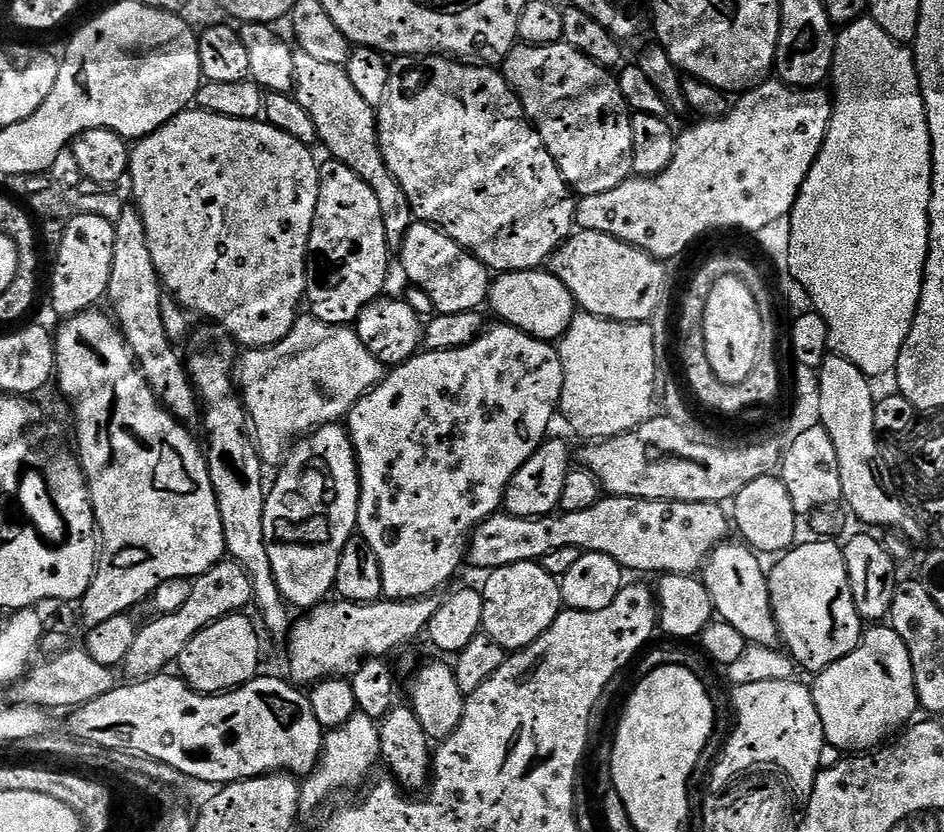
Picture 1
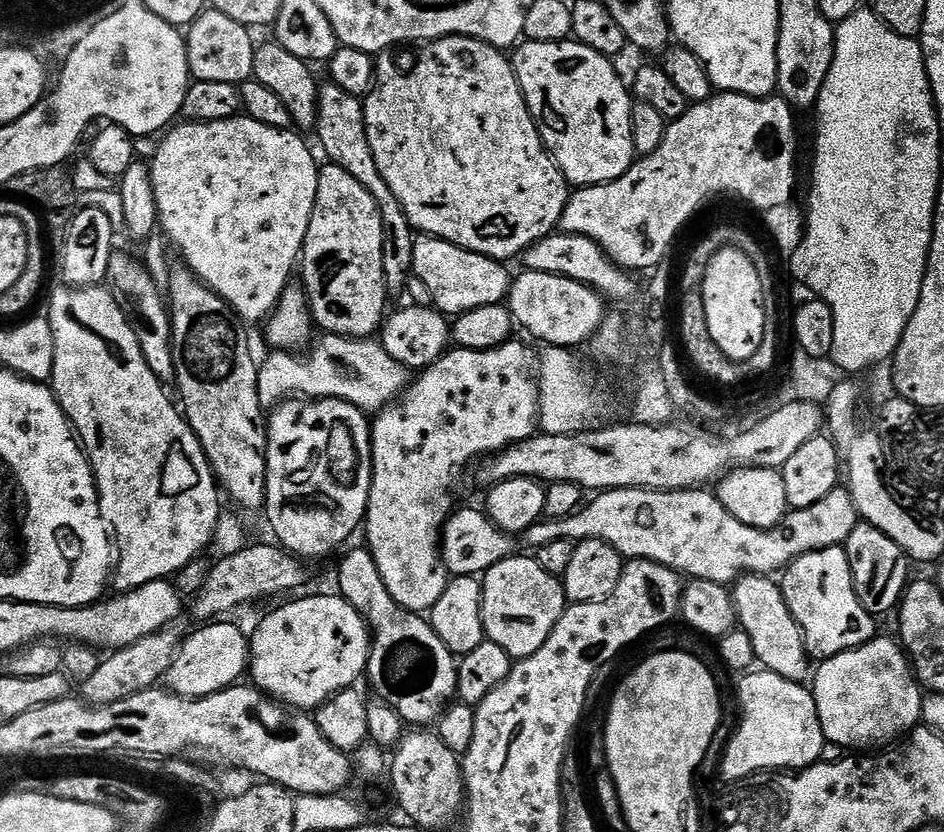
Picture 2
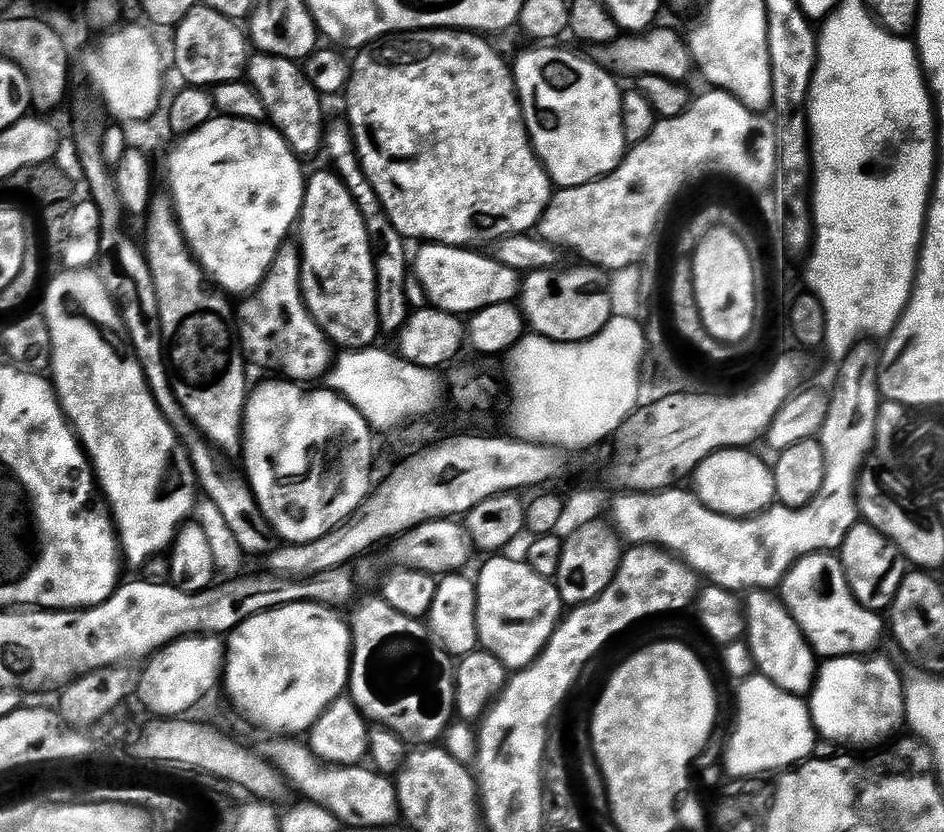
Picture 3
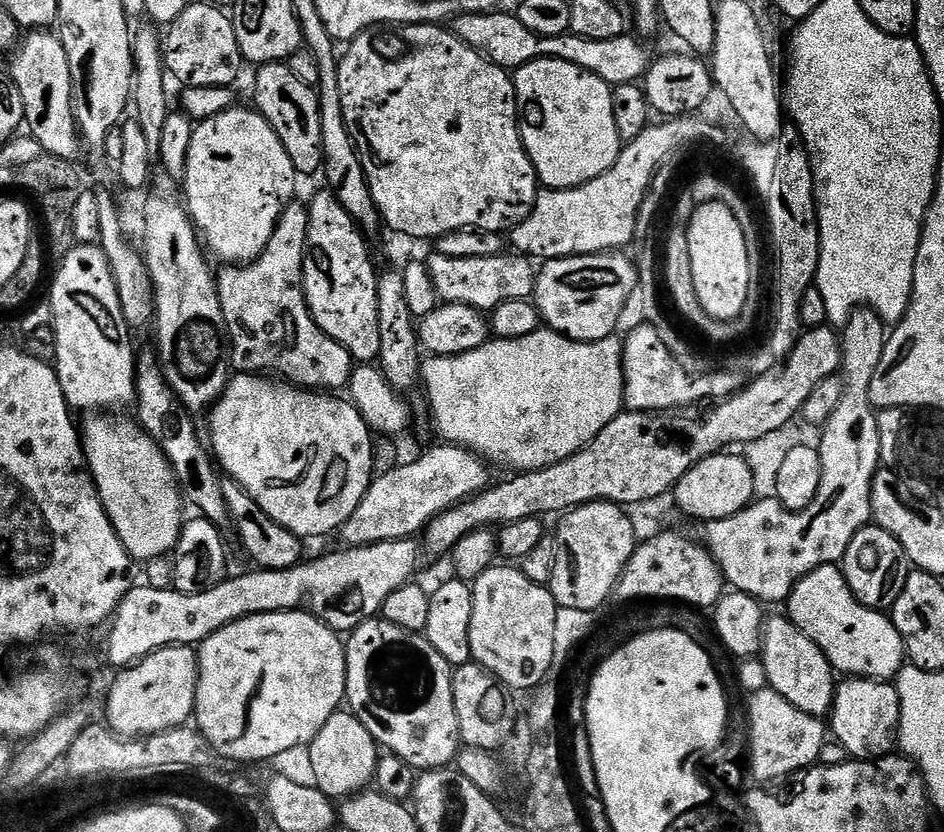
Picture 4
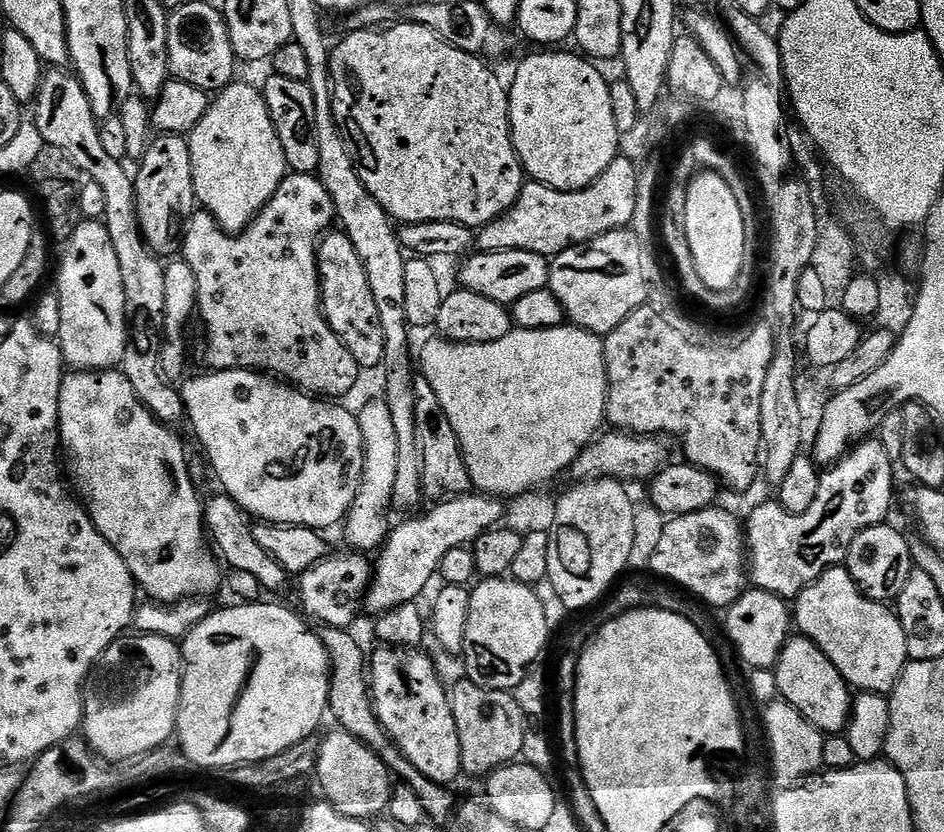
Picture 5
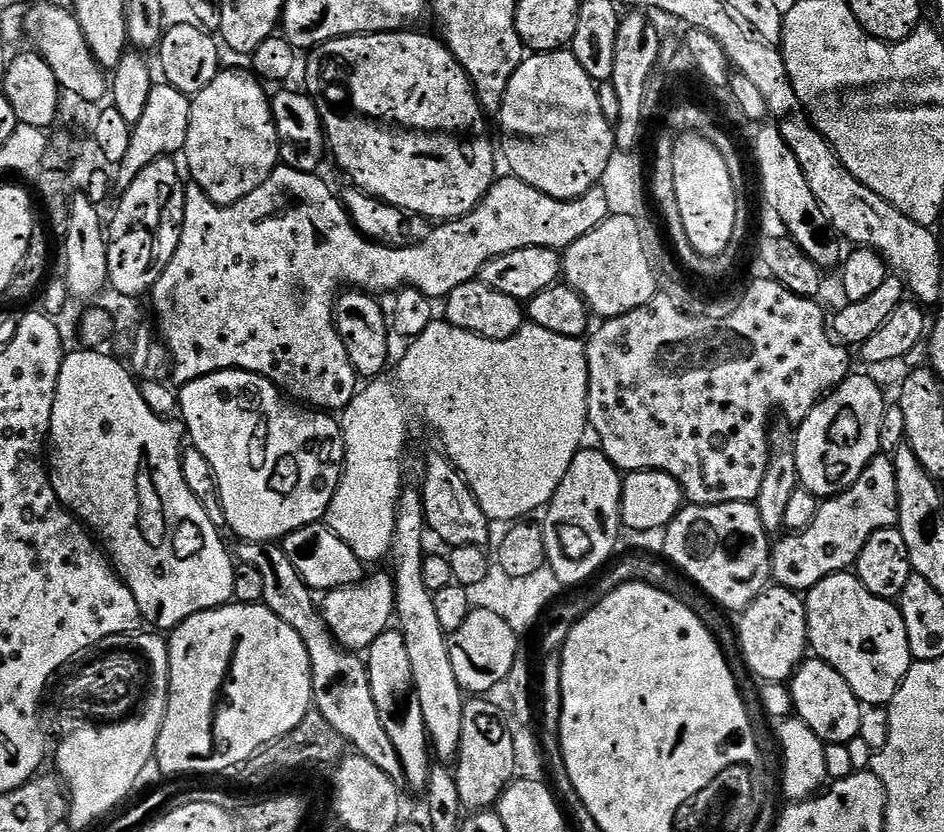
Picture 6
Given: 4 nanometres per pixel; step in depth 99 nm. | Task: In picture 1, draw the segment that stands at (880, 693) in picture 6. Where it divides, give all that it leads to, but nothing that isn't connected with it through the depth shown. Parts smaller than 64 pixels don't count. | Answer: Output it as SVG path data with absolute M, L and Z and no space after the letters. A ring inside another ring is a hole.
M815 538L809 544L797 543L779 557L780 560L768 572L768 589L770 600L780 627L780 637L786 647L788 656L797 665L811 674L819 674L834 662L838 662L846 654L850 654L861 642L862 621L854 606L854 598L850 590L850 578L846 570L843 547L832 538Z

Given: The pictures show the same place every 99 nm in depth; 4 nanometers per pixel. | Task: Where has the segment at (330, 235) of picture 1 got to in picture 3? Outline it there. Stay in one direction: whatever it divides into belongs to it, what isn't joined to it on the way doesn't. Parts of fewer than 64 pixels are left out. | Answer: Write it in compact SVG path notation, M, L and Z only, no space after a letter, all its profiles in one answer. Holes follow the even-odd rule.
M335 171L316 172L307 177L304 185L304 204L300 208L300 219L298 221L298 232L300 240L298 247L302 253L300 258L300 288L304 291L304 305L308 307L308 313L316 319L316 324L328 335L333 345L344 347L344 350L355 350L357 348L371 348L377 343L376 336L381 335L380 319L378 318L378 302L376 301L376 258L372 250L372 243L366 230L366 222L350 194L350 190L344 185L344 181L336 175Z

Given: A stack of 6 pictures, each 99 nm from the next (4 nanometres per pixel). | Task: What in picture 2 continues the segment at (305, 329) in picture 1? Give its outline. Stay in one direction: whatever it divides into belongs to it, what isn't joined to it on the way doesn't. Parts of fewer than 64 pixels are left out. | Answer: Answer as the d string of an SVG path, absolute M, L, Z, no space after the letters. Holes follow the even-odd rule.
M331 334L321 337L320 341L317 339L303 354L277 351L268 354L272 356L265 358L264 365L259 365L256 374L256 390L261 405L275 406L292 397L307 401L344 400L347 404L353 404L355 408L372 414L387 408L407 389L410 383L409 369L394 362L394 358L390 358L390 354L386 354L375 339L349 340L347 336ZM304 354L305 356L300 356ZM347 360L348 369L344 372ZM344 380L348 383L348 388L344 385Z

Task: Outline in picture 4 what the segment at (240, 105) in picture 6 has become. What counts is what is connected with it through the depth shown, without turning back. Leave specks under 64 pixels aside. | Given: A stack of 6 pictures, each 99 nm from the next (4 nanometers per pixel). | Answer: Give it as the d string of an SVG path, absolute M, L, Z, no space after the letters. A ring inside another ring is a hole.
M233 106L209 120L199 121L193 127L182 173L182 196L188 215L192 217L207 251L221 256L224 262L251 262L264 251L281 212L293 199L292 191L298 181L298 173L290 162L290 154L286 154L286 146L278 142L278 134L274 134L266 118L251 107L240 107Z

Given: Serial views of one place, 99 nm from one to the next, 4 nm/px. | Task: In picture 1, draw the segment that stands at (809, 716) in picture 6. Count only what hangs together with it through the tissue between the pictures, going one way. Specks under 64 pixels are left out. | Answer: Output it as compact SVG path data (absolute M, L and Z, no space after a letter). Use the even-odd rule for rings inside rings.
M732 543L719 544L702 569L702 579L712 599L715 615L723 623L734 626L749 645L775 649L782 639L770 600L768 572L760 565L761 557L749 545Z

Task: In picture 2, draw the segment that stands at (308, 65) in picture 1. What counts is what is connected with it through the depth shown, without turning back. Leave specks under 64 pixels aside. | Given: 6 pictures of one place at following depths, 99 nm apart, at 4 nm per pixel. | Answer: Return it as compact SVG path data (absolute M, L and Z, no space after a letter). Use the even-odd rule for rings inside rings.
M331 82L321 83L316 94L316 126L314 135L320 139L320 144L324 147L324 152L329 161L338 166L342 166L342 170L346 170L346 174L353 176L362 186L372 195L380 217L384 223L384 282L389 293L405 291L406 285L410 279L412 271L412 242L414 232L411 227L402 223L401 217L398 215L398 205L394 194L390 194L390 190L386 186L386 182L380 177L378 166L374 162L374 154L370 150L370 142L366 134L366 126L364 125L364 105L359 99L350 94L346 94L346 90L339 88L337 84Z

